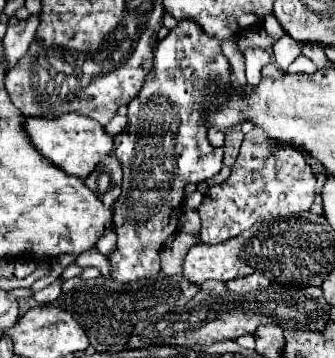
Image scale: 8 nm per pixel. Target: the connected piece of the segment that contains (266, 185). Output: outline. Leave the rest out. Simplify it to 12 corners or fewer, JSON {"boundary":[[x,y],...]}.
{"boundary":[[261,128],[199,206],[201,242],[311,210],[317,178]]}

